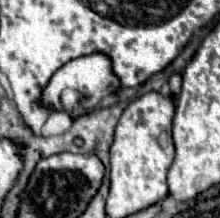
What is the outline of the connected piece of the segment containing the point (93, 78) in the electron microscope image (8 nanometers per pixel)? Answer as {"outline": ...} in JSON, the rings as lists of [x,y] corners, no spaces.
{"outline":[[[94,53],[94,55],[86,55],[86,57],[72,59],[72,61],[68,61],[64,67],[60,67],[60,69],[54,73],[54,77],[50,79],[48,87],[44,89],[42,103],[44,103],[44,105],[50,105],[50,107],[54,107],[54,109],[58,111],[62,87],[72,87],[72,89],[76,89],[76,91],[80,93],[80,99],[82,99],[82,103],[80,103],[80,107],[78,107],[80,111],[72,111],[72,113],[70,113],[72,117],[76,117],[76,115],[90,113],[92,109],[96,109],[96,105],[98,105],[104,97],[112,95],[112,93],[118,89],[118,79],[116,79],[116,75],[112,73],[110,59],[108,59],[106,55],[102,55],[102,53]]]}

